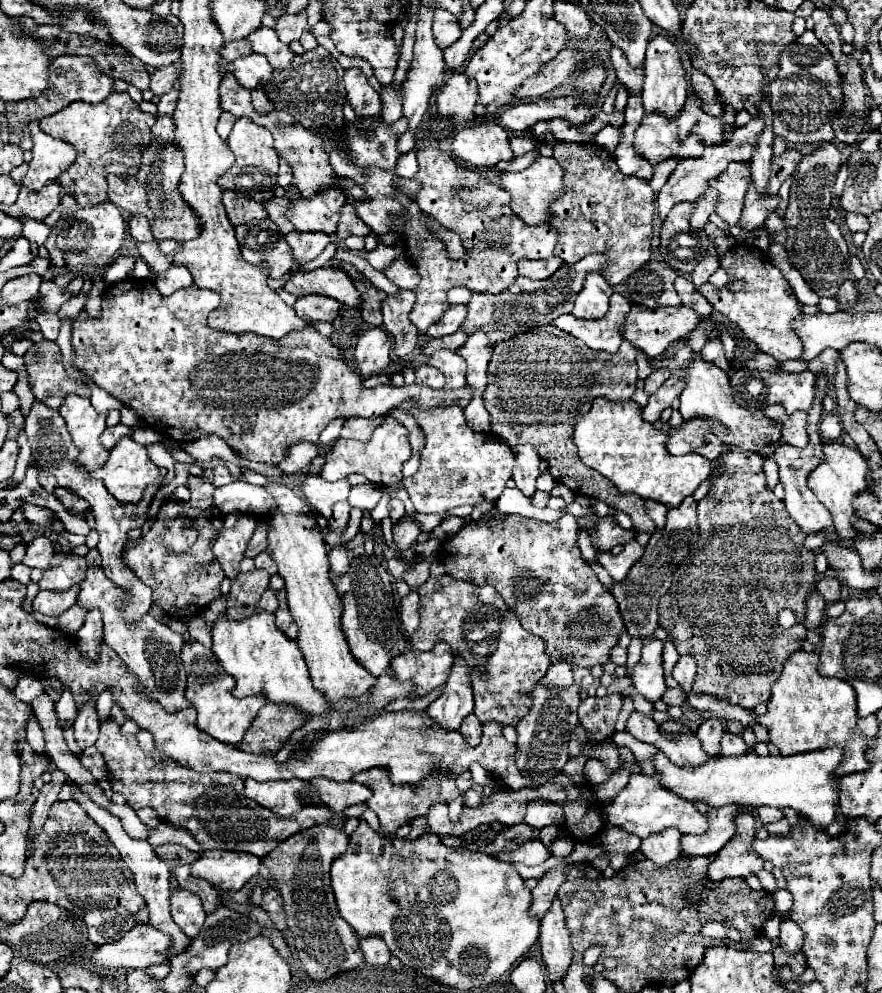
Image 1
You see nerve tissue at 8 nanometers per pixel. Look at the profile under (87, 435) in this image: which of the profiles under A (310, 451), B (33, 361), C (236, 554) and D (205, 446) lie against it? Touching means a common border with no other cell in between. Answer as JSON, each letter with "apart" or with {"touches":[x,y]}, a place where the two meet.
{"A":"apart","B":{"touches":[65,397]},"C":"apart","D":"apart"}

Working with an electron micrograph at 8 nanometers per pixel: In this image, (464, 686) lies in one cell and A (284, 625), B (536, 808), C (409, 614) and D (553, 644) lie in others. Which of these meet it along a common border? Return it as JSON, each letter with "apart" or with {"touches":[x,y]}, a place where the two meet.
{"A":"apart","B":"apart","C":"apart","D":"apart"}

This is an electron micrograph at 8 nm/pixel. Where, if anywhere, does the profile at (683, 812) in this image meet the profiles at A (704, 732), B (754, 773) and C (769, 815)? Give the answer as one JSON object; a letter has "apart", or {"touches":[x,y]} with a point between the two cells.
{"A":"apart","B":{"touches":[672,791]},"C":"apart"}

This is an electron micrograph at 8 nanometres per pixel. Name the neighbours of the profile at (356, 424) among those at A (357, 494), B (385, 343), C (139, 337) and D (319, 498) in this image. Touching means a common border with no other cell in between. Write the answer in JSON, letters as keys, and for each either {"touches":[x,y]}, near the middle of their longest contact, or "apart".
{"A":"apart","B":"apart","C":{"touches":[366,417]},"D":"apart"}

